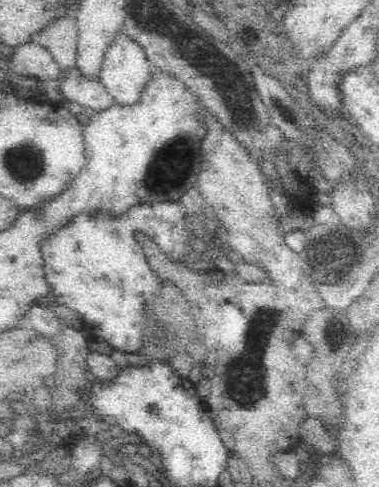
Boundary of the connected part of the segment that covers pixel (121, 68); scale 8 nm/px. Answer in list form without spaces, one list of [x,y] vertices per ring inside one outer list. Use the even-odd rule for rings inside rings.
[[[123,26],[118,28],[114,34],[113,40],[107,44],[107,47],[103,48],[97,77],[105,85],[107,92],[115,97],[116,102],[125,104],[125,102],[133,102],[139,96],[139,92],[141,92],[143,84],[147,82],[149,72],[154,66],[141,44],[129,37]]]

